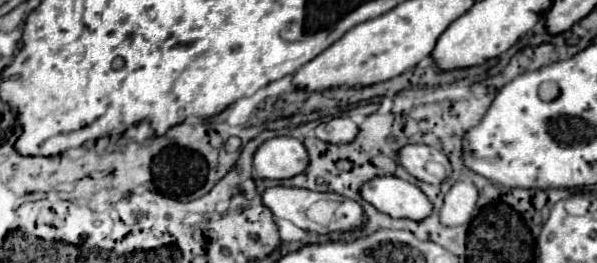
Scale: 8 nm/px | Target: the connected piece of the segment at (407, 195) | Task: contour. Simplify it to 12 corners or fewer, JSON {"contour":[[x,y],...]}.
{"contour":[[377,176],[359,194],[393,218],[423,220],[433,210],[417,186]]}

